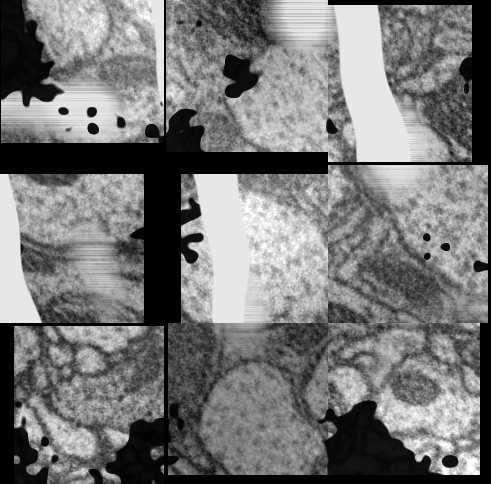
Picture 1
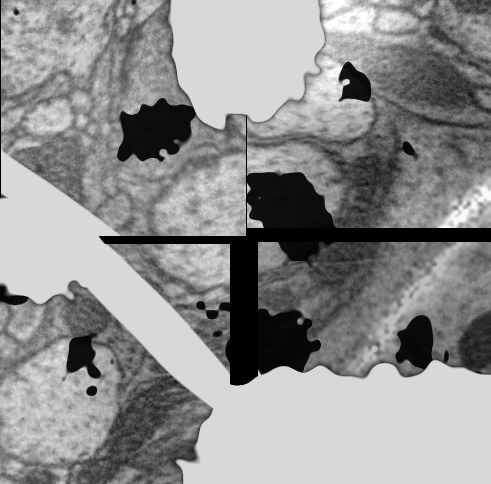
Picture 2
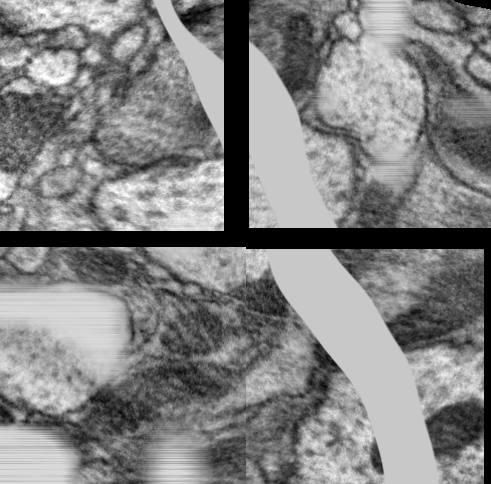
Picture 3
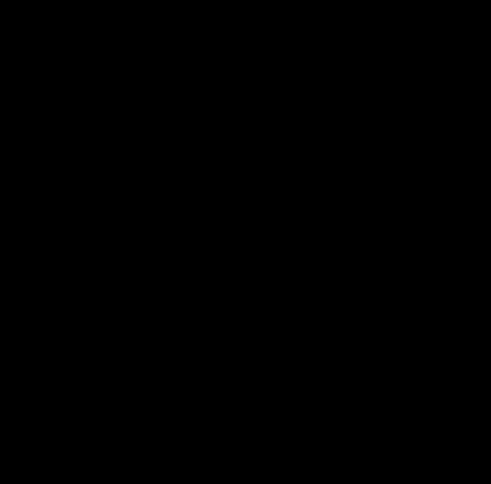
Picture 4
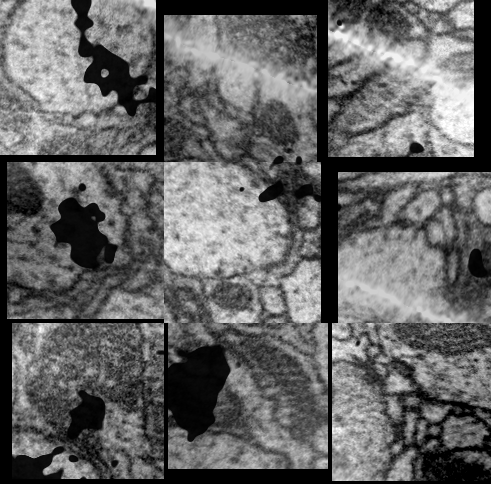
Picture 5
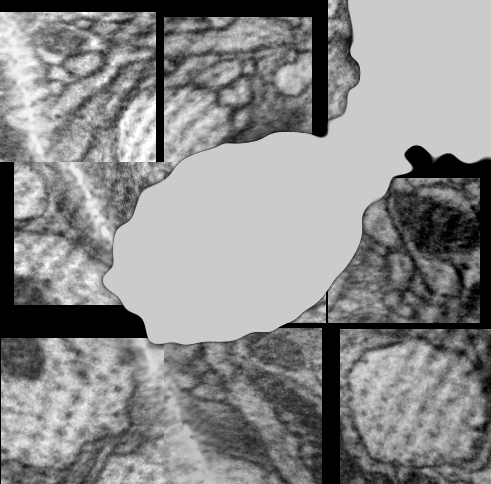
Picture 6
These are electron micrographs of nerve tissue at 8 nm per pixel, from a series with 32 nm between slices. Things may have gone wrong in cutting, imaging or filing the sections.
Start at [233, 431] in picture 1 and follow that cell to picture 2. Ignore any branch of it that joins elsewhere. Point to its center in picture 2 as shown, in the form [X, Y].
[313, 97]

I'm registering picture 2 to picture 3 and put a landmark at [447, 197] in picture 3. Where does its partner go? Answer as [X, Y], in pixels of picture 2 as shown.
[431, 142]

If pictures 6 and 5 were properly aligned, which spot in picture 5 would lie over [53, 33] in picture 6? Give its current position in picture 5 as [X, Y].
[387, 12]

